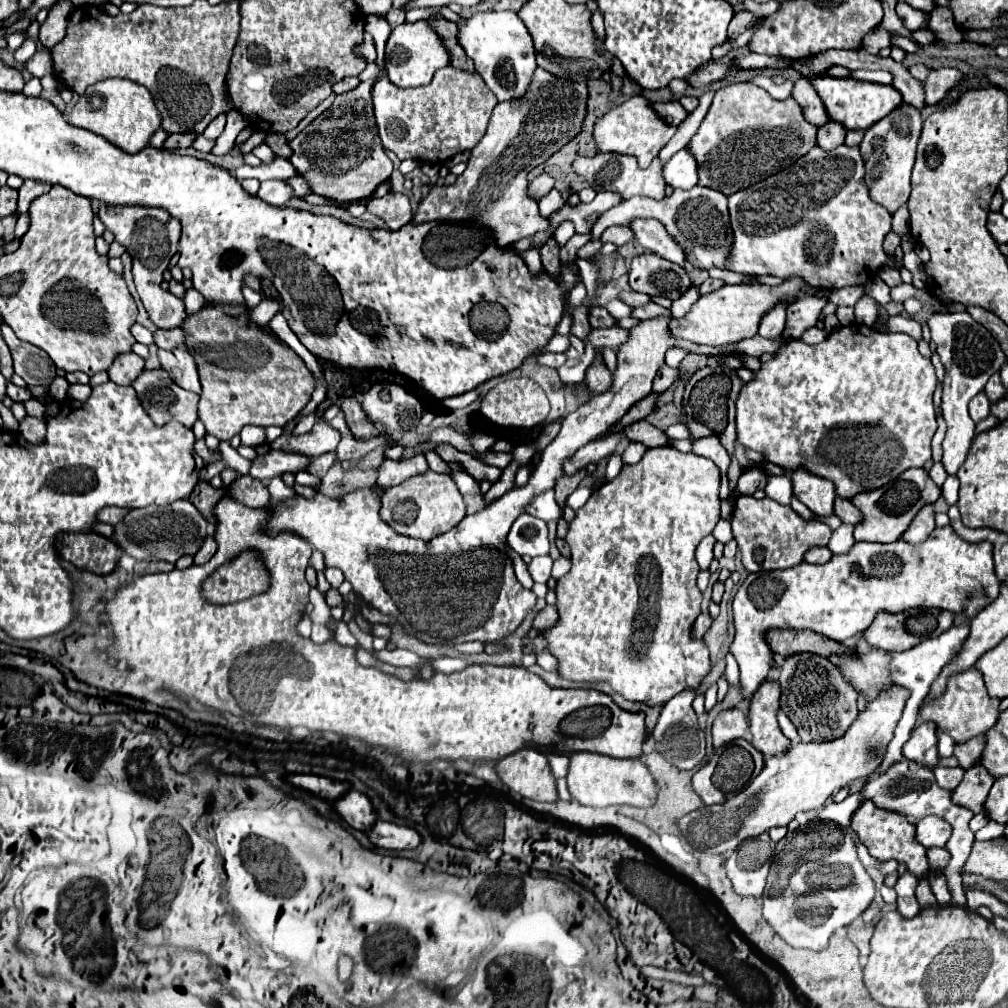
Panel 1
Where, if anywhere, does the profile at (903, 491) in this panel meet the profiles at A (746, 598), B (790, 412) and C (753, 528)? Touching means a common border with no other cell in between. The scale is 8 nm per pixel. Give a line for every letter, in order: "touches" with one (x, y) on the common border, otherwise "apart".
A: touches (878, 542)
B: touches (886, 484)
C: apart

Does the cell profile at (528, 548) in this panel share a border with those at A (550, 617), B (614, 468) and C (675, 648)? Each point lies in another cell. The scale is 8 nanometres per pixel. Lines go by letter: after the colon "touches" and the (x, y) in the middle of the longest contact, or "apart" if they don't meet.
A: apart
B: apart
C: apart

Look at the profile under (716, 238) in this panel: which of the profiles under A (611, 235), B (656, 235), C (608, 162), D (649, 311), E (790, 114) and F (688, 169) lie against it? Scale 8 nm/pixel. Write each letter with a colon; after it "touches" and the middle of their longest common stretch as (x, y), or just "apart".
A: touches (612, 225)
B: touches (665, 229)
C: touches (644, 196)
D: apart
E: touches (713, 189)
F: touches (686, 189)

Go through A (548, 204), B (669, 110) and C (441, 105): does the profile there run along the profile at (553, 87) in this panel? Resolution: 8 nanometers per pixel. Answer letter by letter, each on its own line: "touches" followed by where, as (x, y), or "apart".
A: touches (540, 213)
B: apart
C: touches (486, 128)

